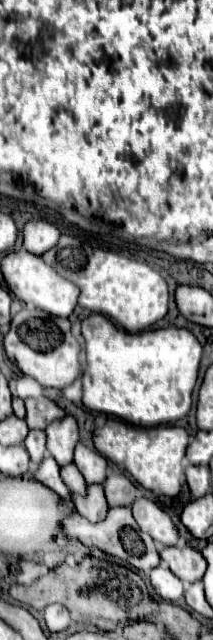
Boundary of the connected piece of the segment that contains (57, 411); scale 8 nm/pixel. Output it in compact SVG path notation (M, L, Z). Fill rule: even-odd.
M39 395L39 397L31 397L31 399L25 399L25 407L27 407L27 425L31 429L41 429L45 431L45 427L57 419L63 419L65 417L65 411L53 403L51 399L47 399L45 395Z

